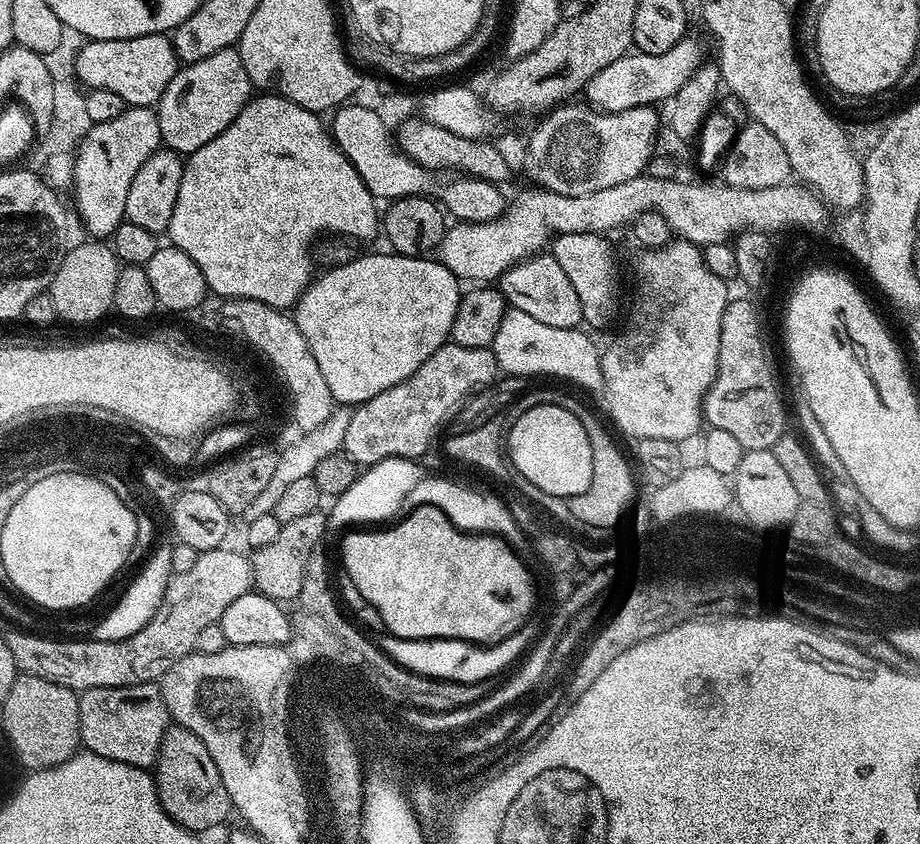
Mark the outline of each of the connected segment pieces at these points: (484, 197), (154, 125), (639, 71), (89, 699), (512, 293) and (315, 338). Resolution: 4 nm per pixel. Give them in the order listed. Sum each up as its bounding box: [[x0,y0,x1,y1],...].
[[330,102,506,224],[74,107,160,238],[584,36,703,112],[79,683,170,769],[498,254,583,327],[294,252,462,405]]

